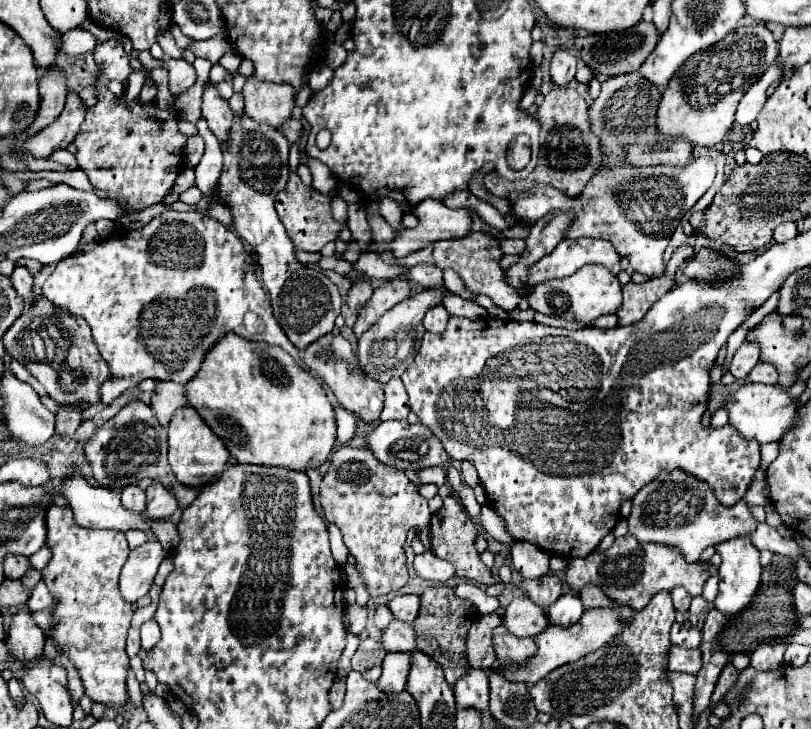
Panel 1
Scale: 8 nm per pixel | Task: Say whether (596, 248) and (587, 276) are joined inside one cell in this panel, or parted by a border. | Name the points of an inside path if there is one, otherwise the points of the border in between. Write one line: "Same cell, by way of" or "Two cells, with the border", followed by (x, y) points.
Two cells, with the border (548, 282), (552, 279), (569, 277), (576, 271), (579, 271), (580, 267), (588, 266), (589, 264), (600, 264), (606, 267), (612, 275), (616, 276)

